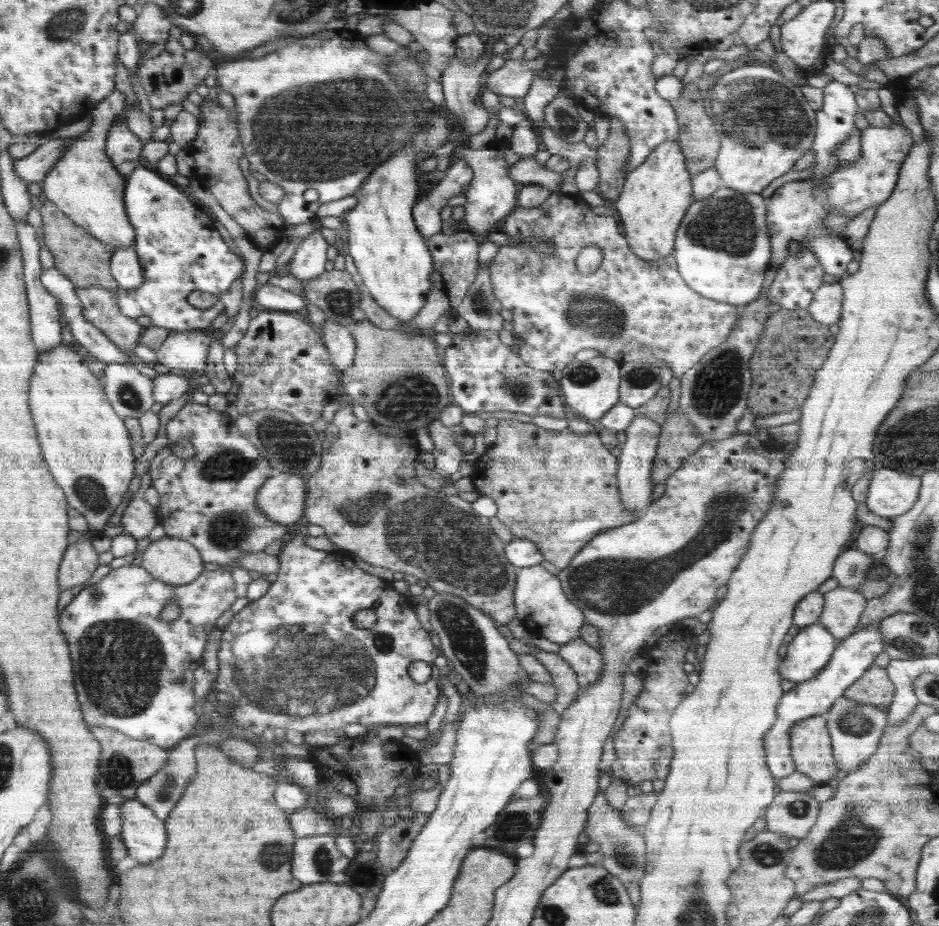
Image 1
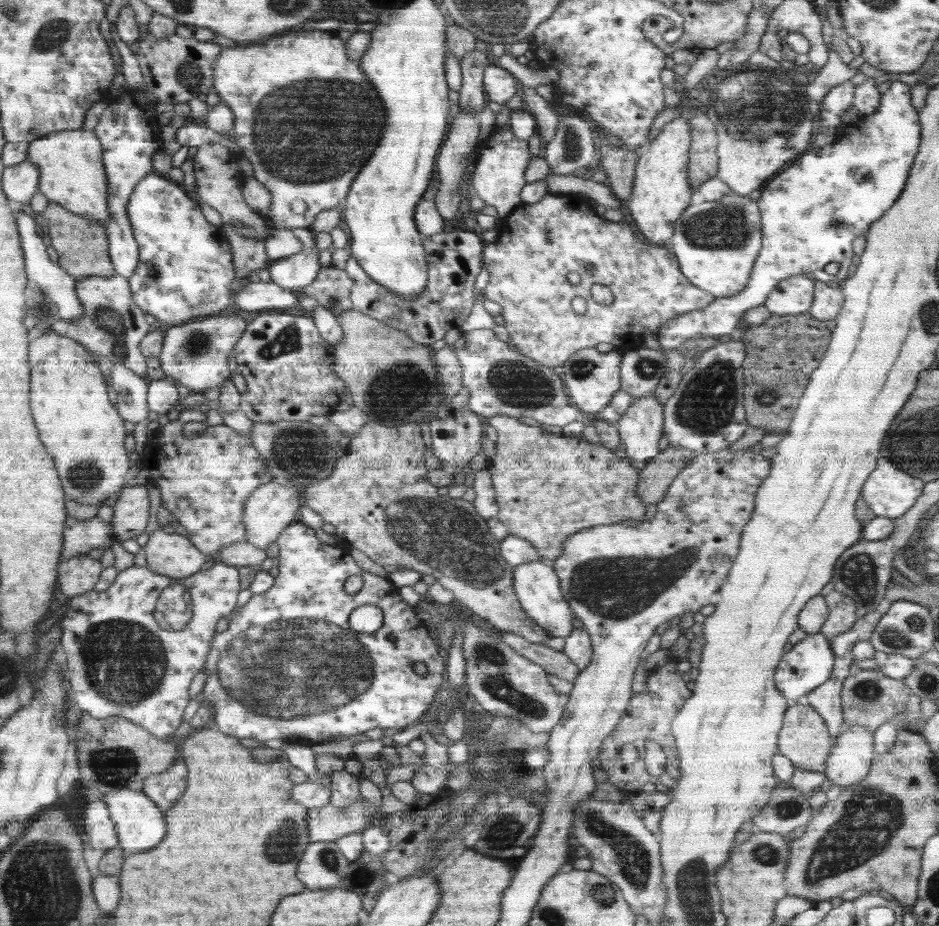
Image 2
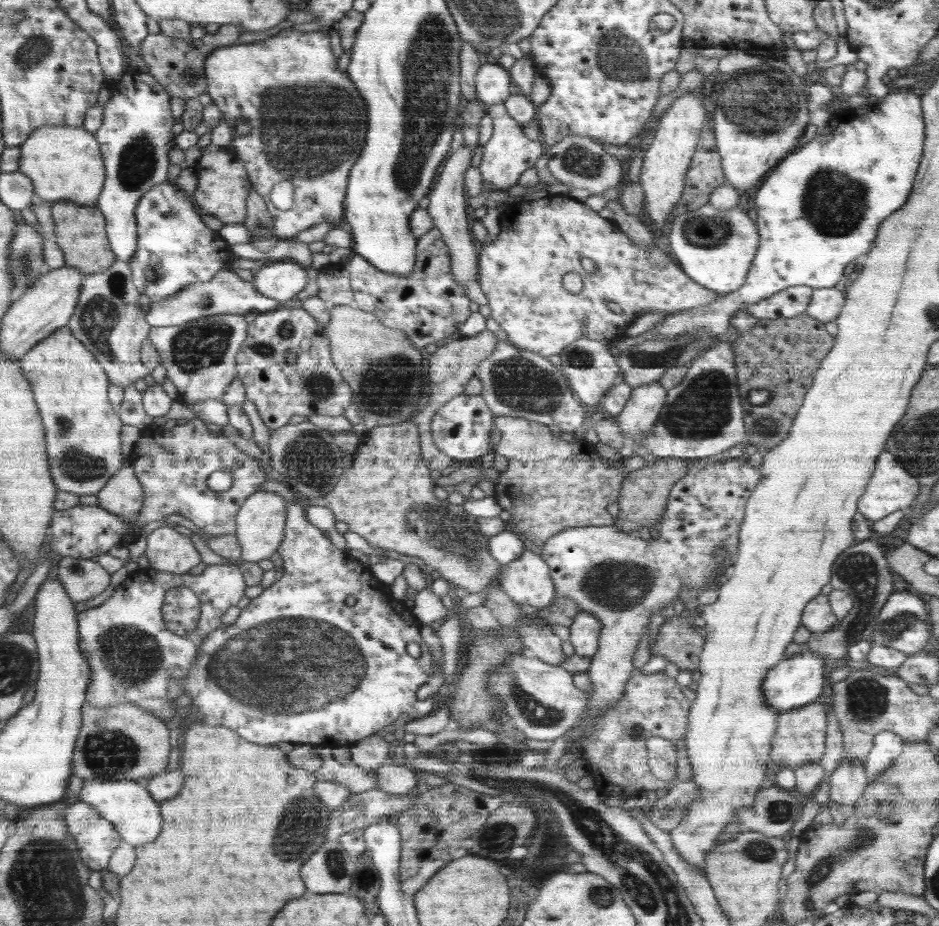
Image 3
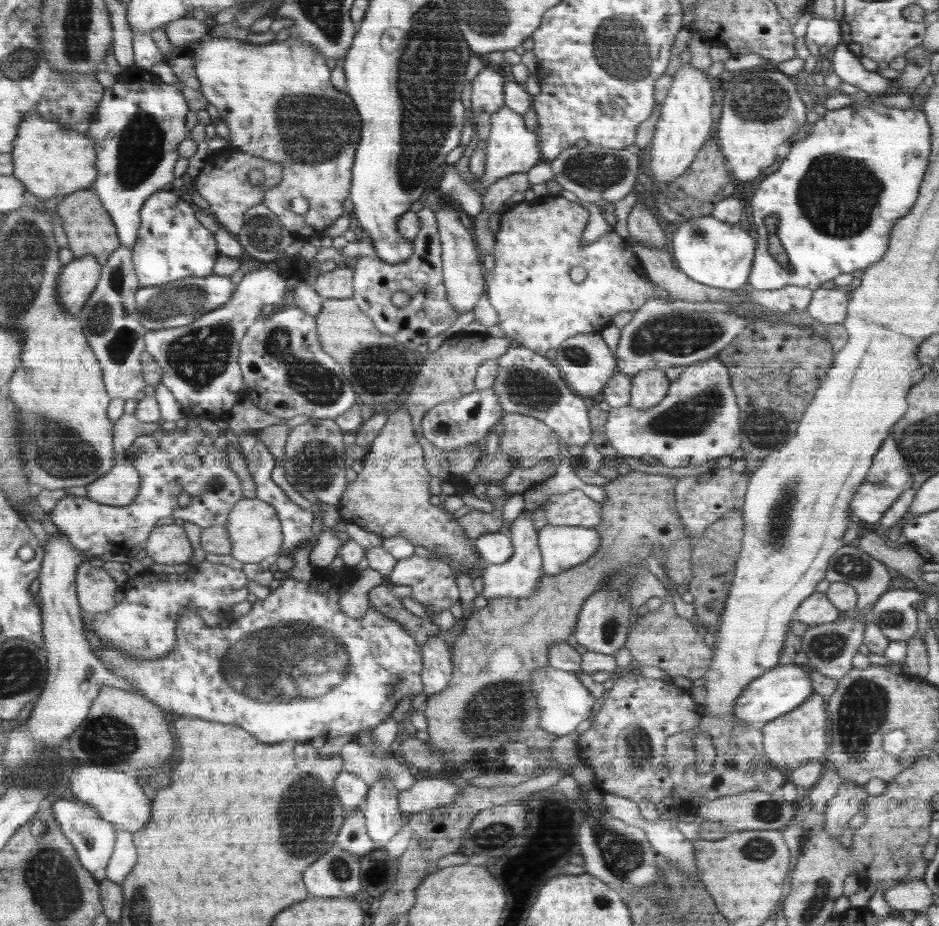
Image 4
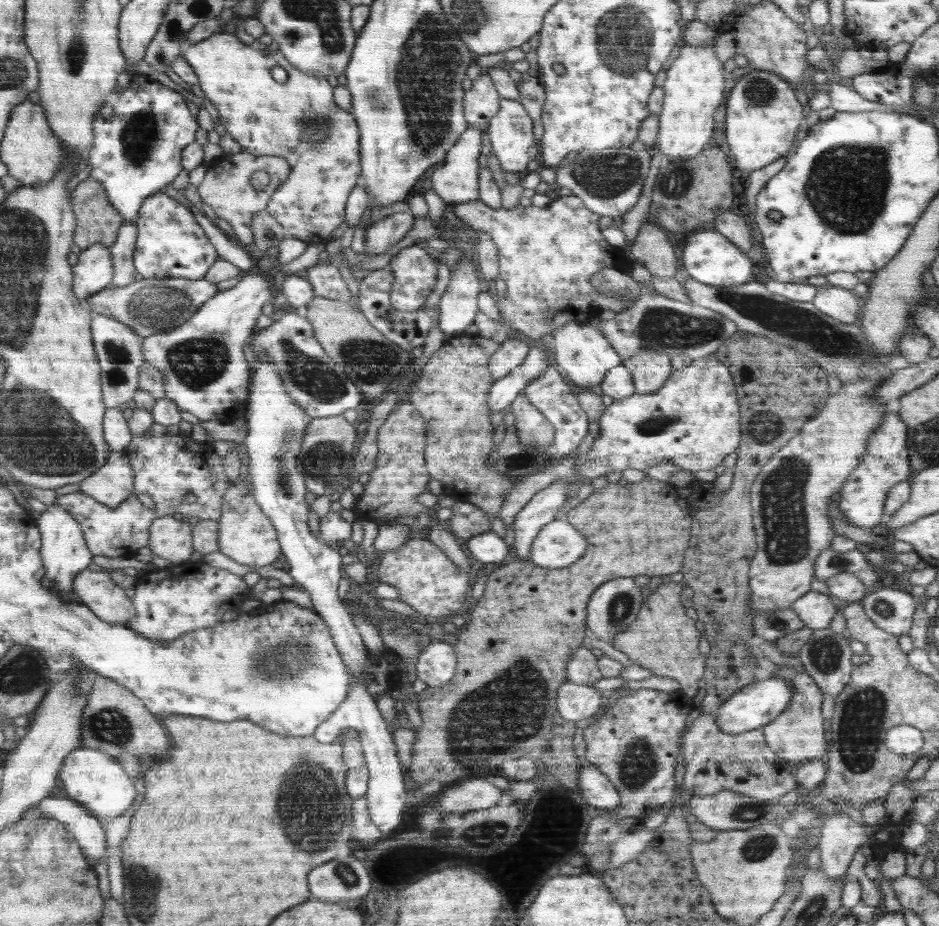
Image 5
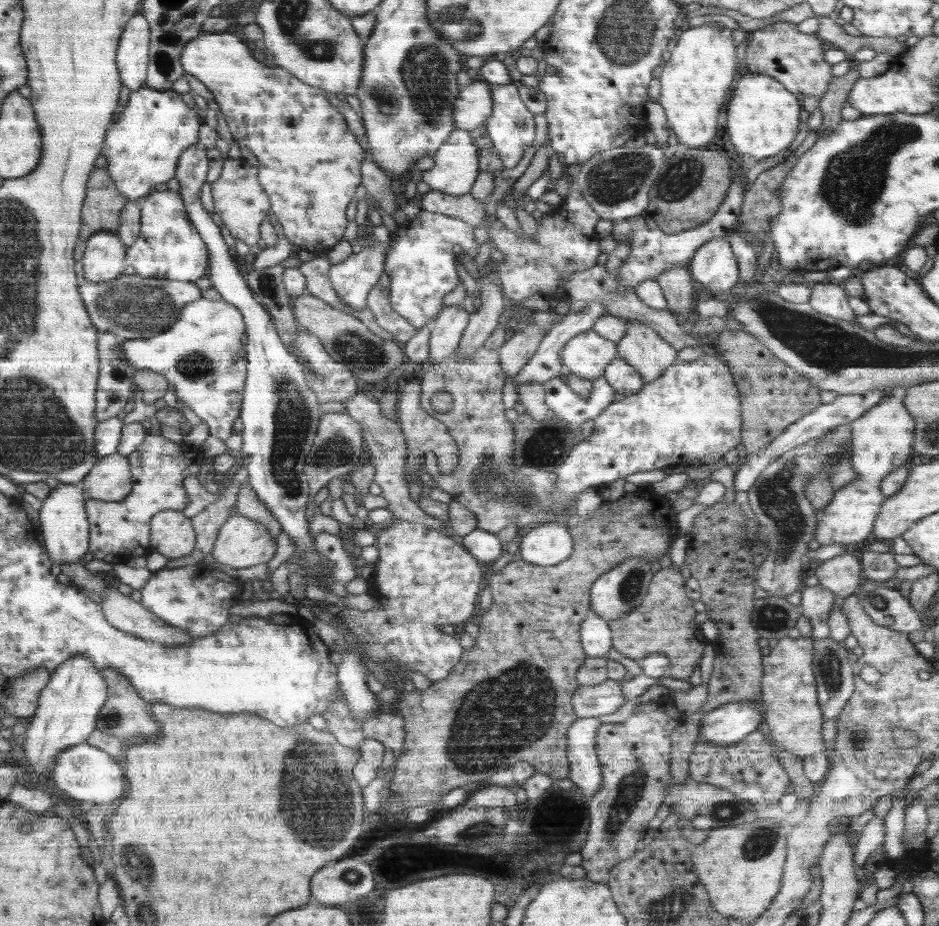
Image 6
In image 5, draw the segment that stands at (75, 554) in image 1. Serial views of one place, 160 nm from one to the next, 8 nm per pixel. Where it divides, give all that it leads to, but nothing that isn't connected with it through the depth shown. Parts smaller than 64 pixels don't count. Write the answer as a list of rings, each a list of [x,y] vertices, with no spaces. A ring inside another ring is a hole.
[[[82,570],[74,577],[73,592],[76,601],[90,607],[106,622],[124,625],[137,616],[137,609],[122,587],[106,571]]]

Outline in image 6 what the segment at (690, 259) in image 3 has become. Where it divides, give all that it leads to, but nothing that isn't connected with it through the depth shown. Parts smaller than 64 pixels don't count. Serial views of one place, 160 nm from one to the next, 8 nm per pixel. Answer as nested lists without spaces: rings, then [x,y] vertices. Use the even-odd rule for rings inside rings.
[[[713,238],[696,250],[689,262],[689,273],[692,278],[701,282],[710,292],[724,292],[739,281],[739,266],[731,244],[724,238]]]

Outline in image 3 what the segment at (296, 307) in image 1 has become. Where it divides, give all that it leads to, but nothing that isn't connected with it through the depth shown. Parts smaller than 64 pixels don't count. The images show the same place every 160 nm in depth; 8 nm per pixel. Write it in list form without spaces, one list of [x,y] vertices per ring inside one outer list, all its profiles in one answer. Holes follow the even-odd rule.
[[[226,269],[218,273],[212,281],[186,285],[173,297],[168,297],[163,301],[152,301],[149,310],[145,312],[145,316],[151,328],[170,327],[219,314],[240,313],[244,316],[250,312],[265,313],[278,309],[278,306],[280,306],[280,302],[265,294],[260,294],[251,282],[244,281],[238,277],[236,272]]]

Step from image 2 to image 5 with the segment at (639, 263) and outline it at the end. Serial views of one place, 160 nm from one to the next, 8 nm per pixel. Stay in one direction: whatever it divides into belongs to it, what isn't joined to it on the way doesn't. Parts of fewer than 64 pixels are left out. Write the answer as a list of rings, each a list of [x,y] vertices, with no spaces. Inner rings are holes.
[[[576,195],[558,197],[544,208],[530,205],[523,207],[518,205],[516,208],[508,210],[490,208],[479,198],[473,201],[446,204],[446,208],[453,211],[467,224],[470,230],[477,232],[487,232],[498,247],[499,274],[506,284],[506,296],[503,299],[497,295],[499,311],[502,313],[501,320],[511,332],[519,332],[531,340],[538,341],[546,335],[554,336],[556,330],[564,328],[566,323],[587,324],[590,318],[599,316],[598,310],[610,308],[616,313],[621,313],[624,309],[632,306],[627,304],[625,298],[619,298],[617,294],[602,296],[591,285],[590,279],[603,268],[612,267],[626,271],[628,274],[631,268],[624,269],[625,249],[611,246],[600,234],[598,222],[600,214],[596,214],[585,206],[581,198]]]

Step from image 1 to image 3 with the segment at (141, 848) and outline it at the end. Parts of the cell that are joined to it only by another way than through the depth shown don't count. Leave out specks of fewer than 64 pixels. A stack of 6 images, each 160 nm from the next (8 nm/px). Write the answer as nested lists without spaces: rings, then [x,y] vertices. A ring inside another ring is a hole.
[[[91,778],[84,780],[77,800],[90,803],[102,818],[109,820],[121,836],[122,842],[138,846],[152,842],[162,828],[161,808],[148,791],[133,780],[101,781]]]

